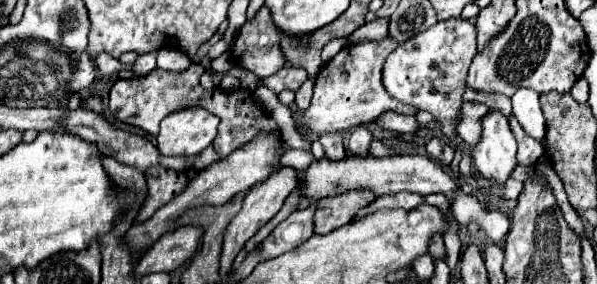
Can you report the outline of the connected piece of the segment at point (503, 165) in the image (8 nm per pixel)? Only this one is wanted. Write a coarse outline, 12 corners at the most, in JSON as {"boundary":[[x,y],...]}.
{"boundary":[[489,112],[471,152],[483,178],[501,186],[517,166],[517,144],[501,112]]}

